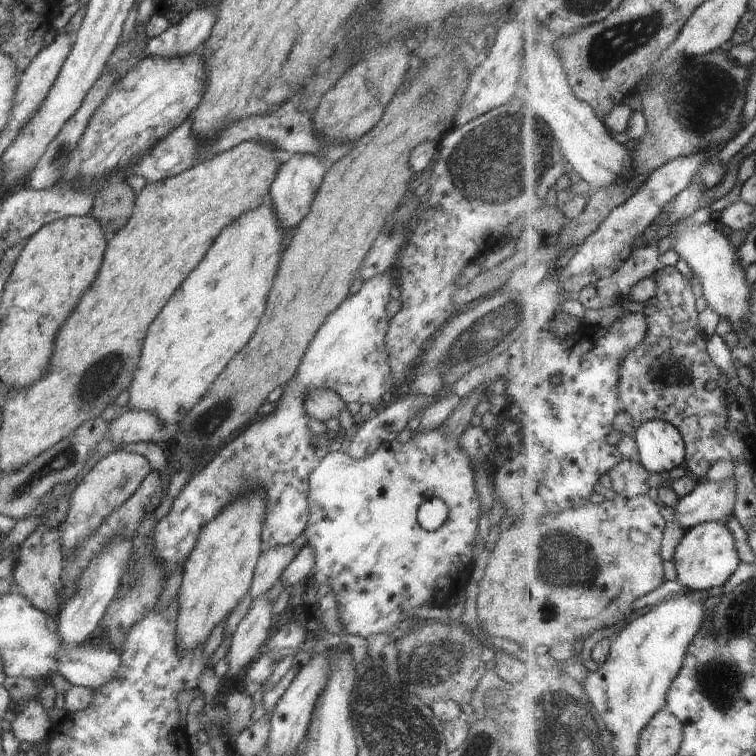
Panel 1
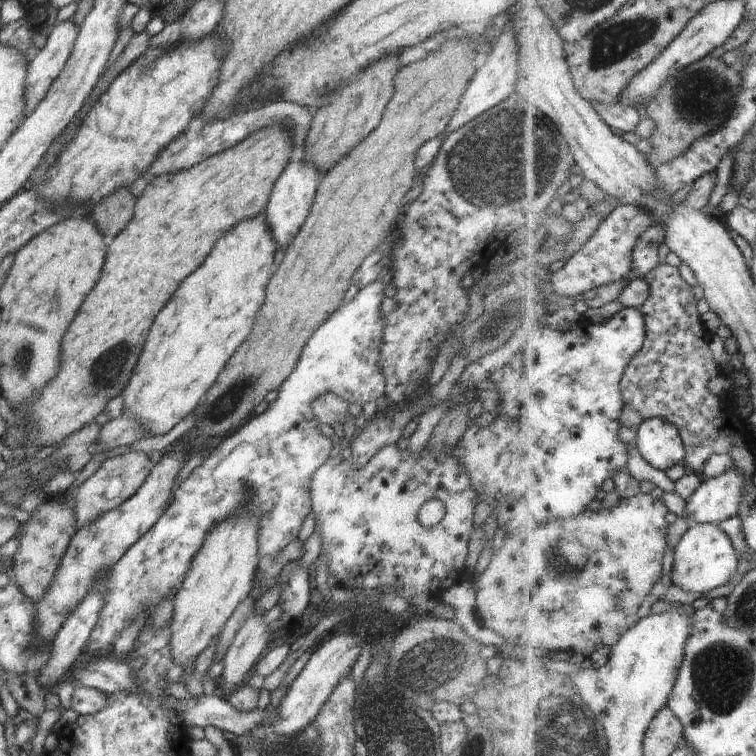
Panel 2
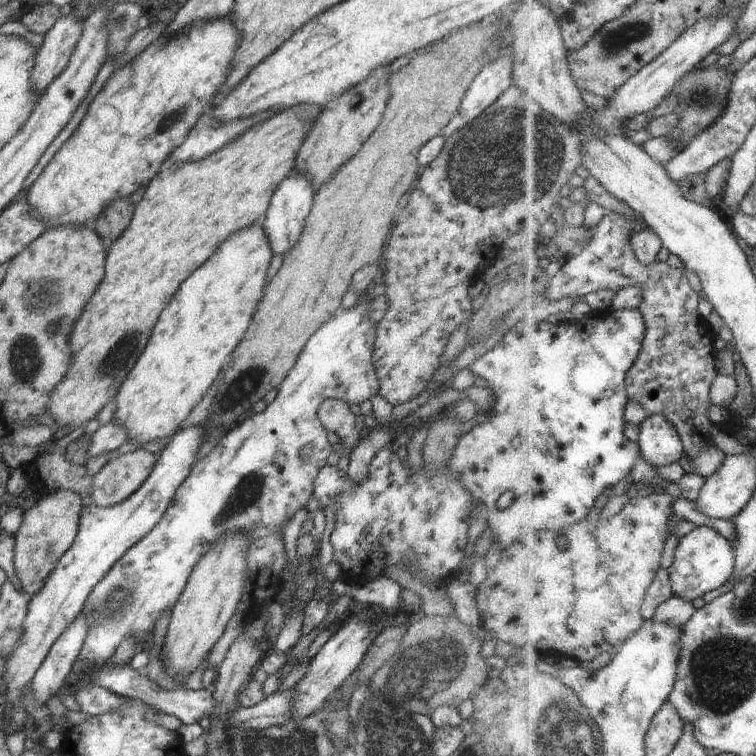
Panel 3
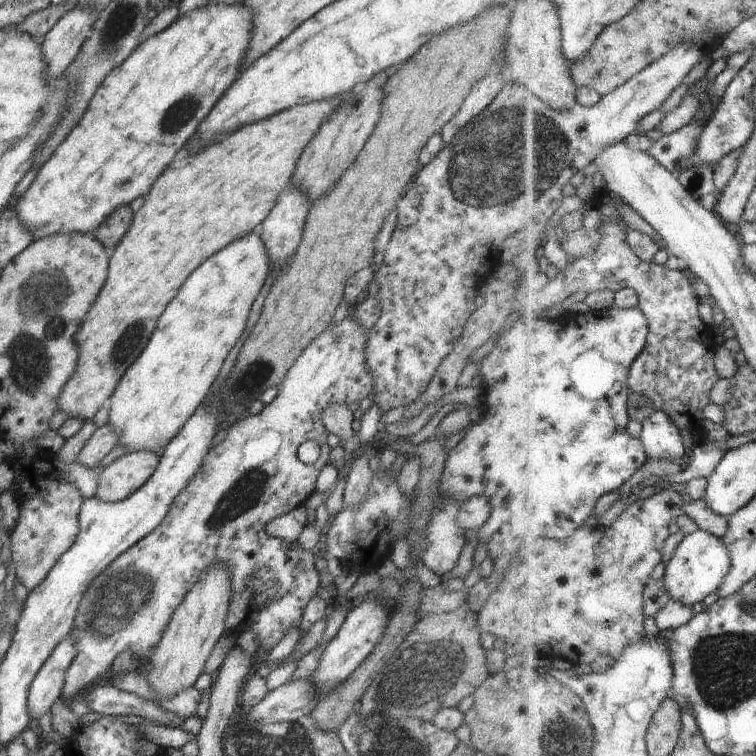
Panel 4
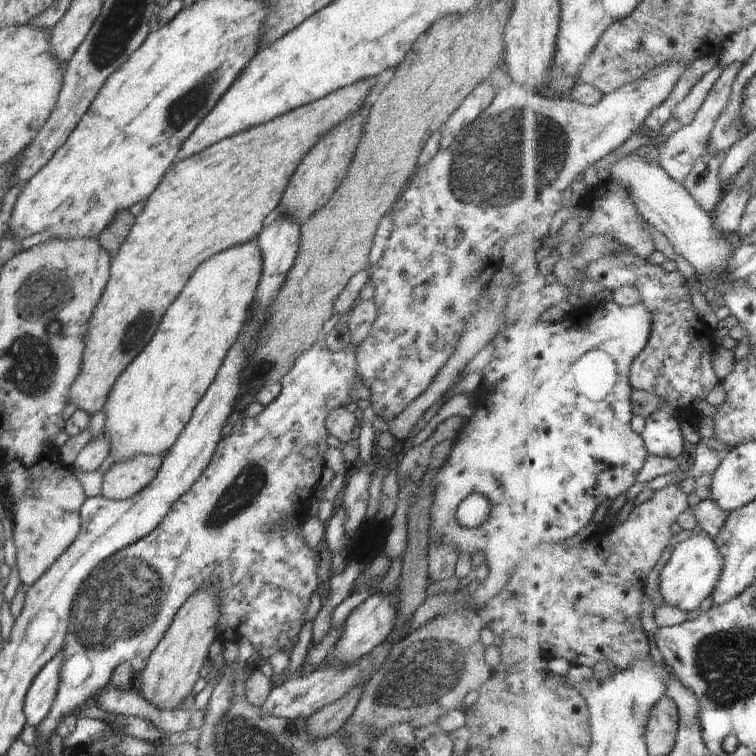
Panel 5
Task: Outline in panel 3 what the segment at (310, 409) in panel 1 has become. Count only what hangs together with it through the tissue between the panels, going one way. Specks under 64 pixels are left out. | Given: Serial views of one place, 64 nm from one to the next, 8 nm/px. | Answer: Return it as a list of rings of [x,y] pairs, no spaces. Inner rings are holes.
[[[338,399],[324,400],[318,407],[319,428],[332,430],[341,439],[357,434],[355,416],[349,404]]]

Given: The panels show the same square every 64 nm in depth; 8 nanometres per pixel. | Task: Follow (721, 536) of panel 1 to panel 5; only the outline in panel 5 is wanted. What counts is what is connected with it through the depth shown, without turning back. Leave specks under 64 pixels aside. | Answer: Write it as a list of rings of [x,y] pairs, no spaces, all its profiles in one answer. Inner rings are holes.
[[[703,532],[699,536],[681,542],[662,572],[662,594],[665,602],[678,606],[686,612],[700,610],[701,603],[716,592],[720,578],[724,574],[724,566],[726,558],[720,552],[715,537],[709,533]]]

